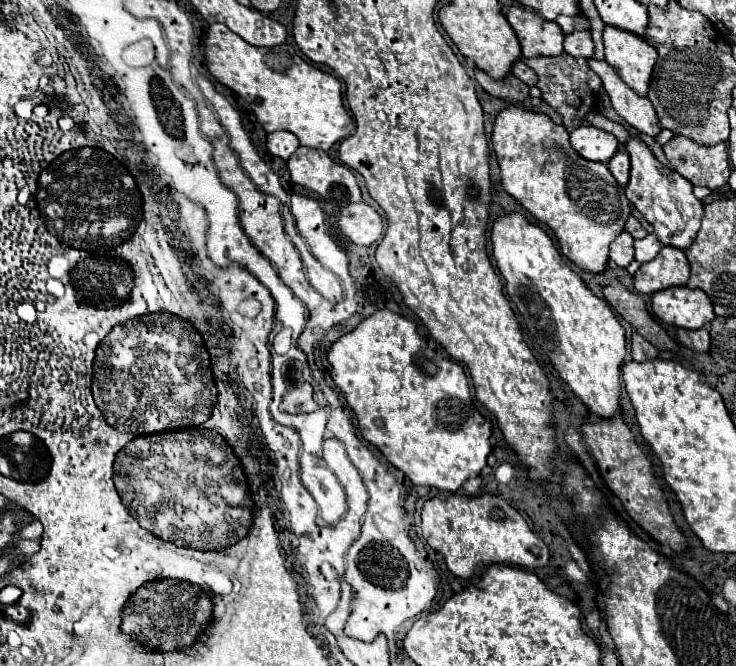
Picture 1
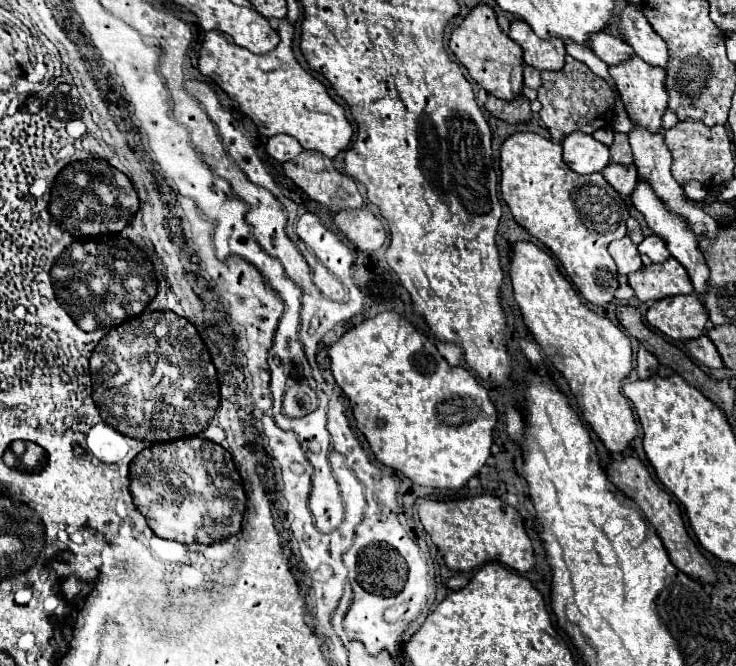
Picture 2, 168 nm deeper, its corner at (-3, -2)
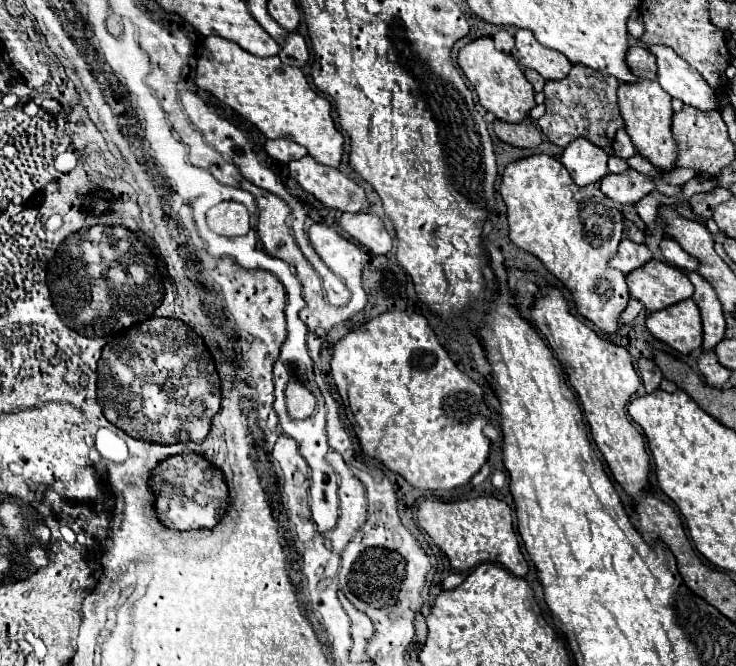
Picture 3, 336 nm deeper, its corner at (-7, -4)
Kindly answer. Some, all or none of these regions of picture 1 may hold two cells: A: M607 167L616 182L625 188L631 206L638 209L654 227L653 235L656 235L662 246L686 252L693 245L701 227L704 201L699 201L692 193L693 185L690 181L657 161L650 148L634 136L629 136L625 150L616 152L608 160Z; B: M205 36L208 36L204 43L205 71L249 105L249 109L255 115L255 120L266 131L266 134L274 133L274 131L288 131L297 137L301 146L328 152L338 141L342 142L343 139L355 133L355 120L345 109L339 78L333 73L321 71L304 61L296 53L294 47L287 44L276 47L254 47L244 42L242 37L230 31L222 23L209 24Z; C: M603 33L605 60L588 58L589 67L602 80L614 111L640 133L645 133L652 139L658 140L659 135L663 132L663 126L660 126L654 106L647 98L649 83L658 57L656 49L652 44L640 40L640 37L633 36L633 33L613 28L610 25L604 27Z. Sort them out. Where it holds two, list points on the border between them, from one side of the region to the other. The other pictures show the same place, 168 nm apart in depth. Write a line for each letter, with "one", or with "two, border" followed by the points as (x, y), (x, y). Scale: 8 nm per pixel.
A: two, border (626, 150), (629, 156), (630, 167), (629, 178), (625, 187)
B: one
C: two, border (605, 59), (616, 75), (634, 93), (646, 97)

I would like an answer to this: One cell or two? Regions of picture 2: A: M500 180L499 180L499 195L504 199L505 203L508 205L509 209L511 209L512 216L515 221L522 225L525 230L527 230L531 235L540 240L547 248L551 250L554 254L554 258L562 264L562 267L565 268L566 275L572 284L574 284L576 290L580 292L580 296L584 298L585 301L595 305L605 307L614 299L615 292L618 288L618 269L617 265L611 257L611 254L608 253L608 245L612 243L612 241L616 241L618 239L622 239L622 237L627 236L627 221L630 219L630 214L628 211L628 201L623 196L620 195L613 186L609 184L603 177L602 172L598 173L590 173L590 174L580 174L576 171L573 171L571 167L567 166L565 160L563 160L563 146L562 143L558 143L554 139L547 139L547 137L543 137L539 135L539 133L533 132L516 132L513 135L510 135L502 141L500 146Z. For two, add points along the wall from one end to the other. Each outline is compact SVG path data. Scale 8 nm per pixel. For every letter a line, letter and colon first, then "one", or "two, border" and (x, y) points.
A: one

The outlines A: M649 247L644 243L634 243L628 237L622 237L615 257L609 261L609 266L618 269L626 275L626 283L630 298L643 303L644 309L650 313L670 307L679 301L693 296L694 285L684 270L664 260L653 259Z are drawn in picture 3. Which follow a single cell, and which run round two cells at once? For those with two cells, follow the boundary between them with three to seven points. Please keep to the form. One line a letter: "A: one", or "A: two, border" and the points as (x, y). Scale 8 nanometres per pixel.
A: two, border (651, 257), (644, 264), (631, 270), (626, 275)

